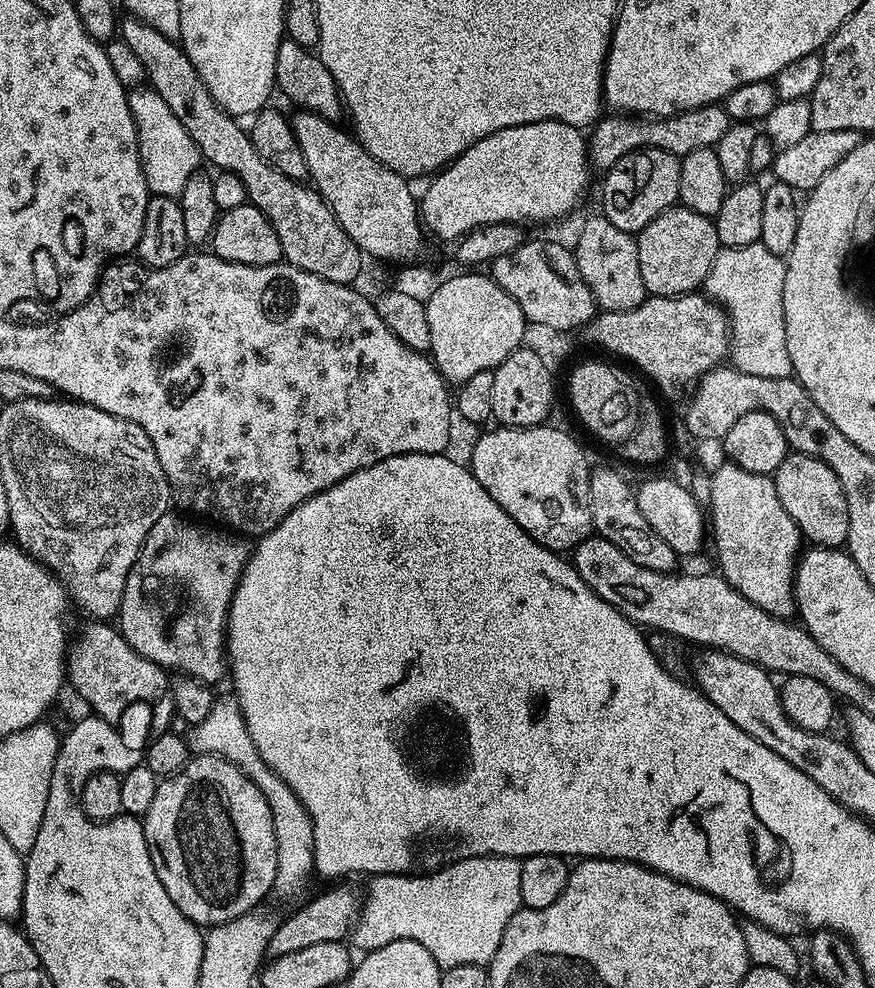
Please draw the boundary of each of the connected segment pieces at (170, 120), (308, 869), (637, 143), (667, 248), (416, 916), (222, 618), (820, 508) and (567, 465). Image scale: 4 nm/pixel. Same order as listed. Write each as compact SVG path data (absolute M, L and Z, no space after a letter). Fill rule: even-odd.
M150 86L133 87L128 92L130 114L138 134L140 165L152 196L171 196L178 198L186 190L186 182L197 175L202 157L194 138L186 134L186 126L178 122L178 117L171 112L170 106L162 102L159 94Z
M217 695L210 706L210 714L202 718L202 722L191 725L187 733L189 749L196 754L207 754L210 756L223 756L242 774L246 774L256 783L258 790L266 798L270 806L270 814L274 821L274 838L276 839L276 883L275 891L281 892L284 896L292 896L295 892L300 892L304 888L304 883L308 880L308 875L313 875L314 865L312 863L312 851L314 850L314 838L312 837L312 820L308 817L308 811L302 806L302 802L294 794L270 766L258 754L254 746L254 738L250 738L250 730L246 728L244 715L240 712L240 704L235 695Z
M719 103L707 104L689 112L663 118L637 118L632 114L608 114L596 121L587 137L588 159L593 169L613 168L623 156L638 148L661 148L678 158L690 154L690 150L715 148L726 134L730 121L726 110Z
M683 206L667 208L654 222L650 222L636 236L638 246L638 270L642 270L642 282L648 296L686 296L695 293L710 274L710 266L714 266L714 258L721 250L713 217L703 216Z
M475 856L446 864L435 874L373 876L367 883L368 893L365 896L363 893L350 940L364 952L411 942L430 950L430 954L434 954L434 958L444 970L471 964L488 965L498 950L498 942L502 942L502 934L510 918L514 918L514 914L522 907L522 874L520 860L515 856Z
M169 510L162 518L158 518L158 522L150 526L146 542L142 542L142 550L126 578L126 590L122 594L118 613L118 627L126 642L130 642L132 649L142 654L142 658L154 662L162 669L192 676L212 686L215 680L223 676L225 679L226 676L228 607L248 561L250 544L247 539L223 527L207 528L204 524L187 520L192 519L187 515L175 516L174 512Z
M792 452L778 465L772 481L786 514L794 518L805 541L812 540L808 542L821 548L843 549L847 545L850 510L846 506L846 494L842 482L838 482L838 474L826 462L804 452Z
M537 426L534 428L493 427L493 432L484 432L476 440L472 448L470 467L474 478L482 482L486 494L522 526L542 546L551 548L561 554L575 549L587 538L593 535L592 515L588 505L588 477L590 467L580 444L568 432L560 428Z

